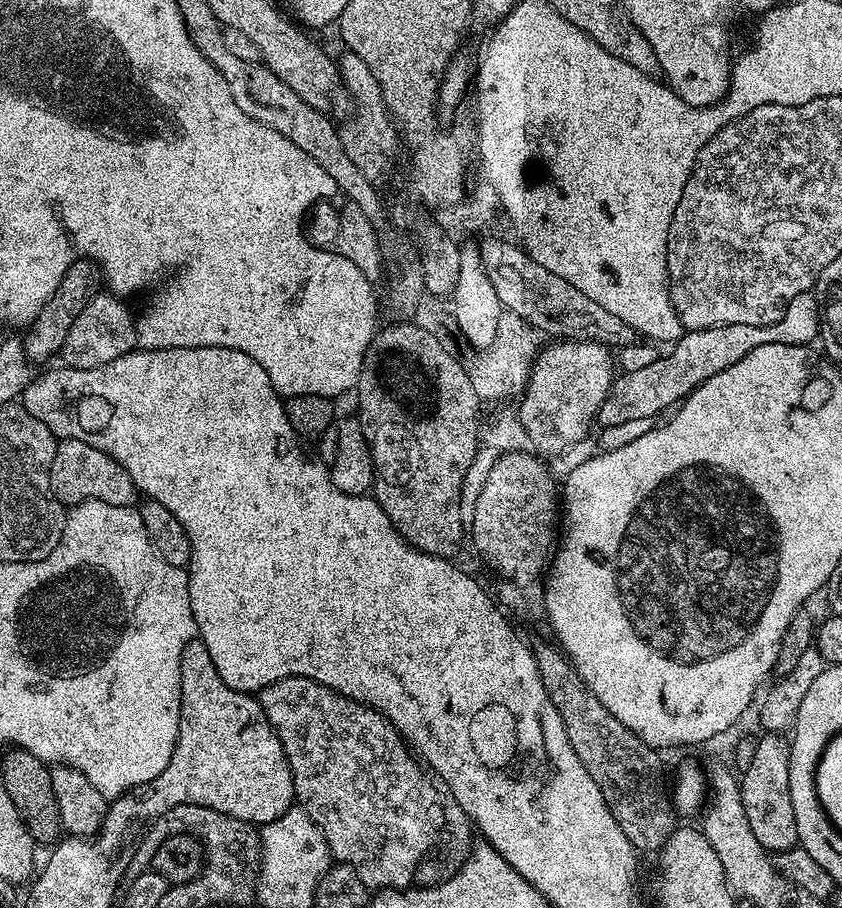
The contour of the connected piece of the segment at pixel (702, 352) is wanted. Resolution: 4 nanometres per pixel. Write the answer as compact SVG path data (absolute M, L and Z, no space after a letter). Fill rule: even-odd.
M803 292L794 298L780 316L772 324L762 326L746 326L735 324L734 326L714 326L706 330L685 331L684 337L676 344L673 352L665 351L656 362L650 366L642 367L637 371L623 372L613 379L612 390L608 393L606 402L602 402L598 424L600 428L617 428L626 422L637 421L642 418L659 417L659 412L667 413L673 406L679 405L688 395L691 394L702 382L714 378L714 374L722 374L726 366L734 366L734 362L742 362L750 350L758 350L758 346L767 344L803 344L811 345L820 335L820 313L822 304L812 292Z

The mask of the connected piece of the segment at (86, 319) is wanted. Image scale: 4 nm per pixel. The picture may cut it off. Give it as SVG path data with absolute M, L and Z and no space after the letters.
M108 290L97 291L90 302L86 302L82 314L74 318L74 326L70 326L70 334L66 334L66 342L62 342L58 353L59 359L64 359L61 361L67 367L94 370L98 366L106 366L106 362L114 362L114 358L122 358L122 354L137 347L136 324L132 321L132 312L116 296L119 295Z

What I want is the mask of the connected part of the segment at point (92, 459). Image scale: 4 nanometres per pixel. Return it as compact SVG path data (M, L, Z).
M60 440L57 443L54 462L50 466L50 486L54 498L58 498L58 502L65 506L97 500L110 502L110 506L133 507L137 503L138 489L130 474L126 474L126 470L122 470L122 466L118 466L118 462L110 458L110 454L100 456L102 450L92 452L93 448L86 442L68 444L65 440Z

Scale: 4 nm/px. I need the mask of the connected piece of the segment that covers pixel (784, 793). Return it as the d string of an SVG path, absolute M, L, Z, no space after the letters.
M761 735L750 766L739 777L746 822L750 822L754 838L758 838L760 845L769 854L790 850L800 843L798 822L794 822L794 802L790 790L791 753L792 745L787 735Z

